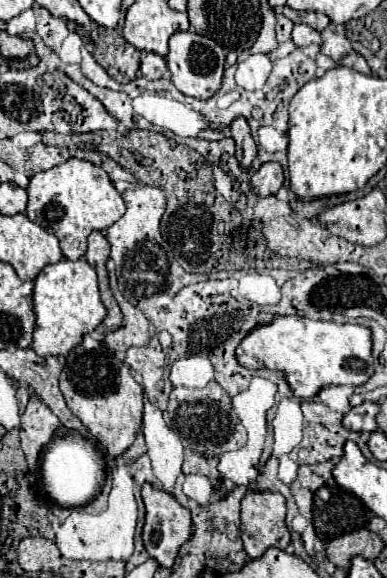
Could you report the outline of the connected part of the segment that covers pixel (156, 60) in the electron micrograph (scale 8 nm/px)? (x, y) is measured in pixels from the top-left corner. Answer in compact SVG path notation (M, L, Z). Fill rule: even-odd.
M145 53L141 57L141 73L143 77L147 79L161 79L167 71L167 63L161 55L155 55L155 53Z

